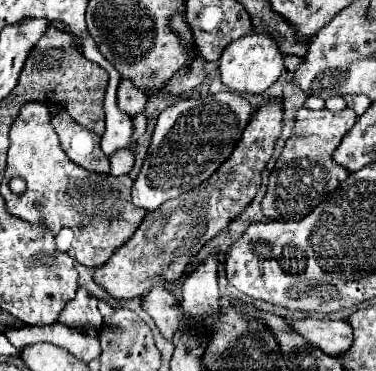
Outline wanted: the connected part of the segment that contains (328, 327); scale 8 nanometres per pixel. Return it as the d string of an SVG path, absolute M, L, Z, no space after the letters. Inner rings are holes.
M285 317L285 321L303 339L307 339L311 345L319 347L329 355L343 353L345 349L349 349L353 341L351 325L345 321L331 321L323 317L303 317L303 319Z

